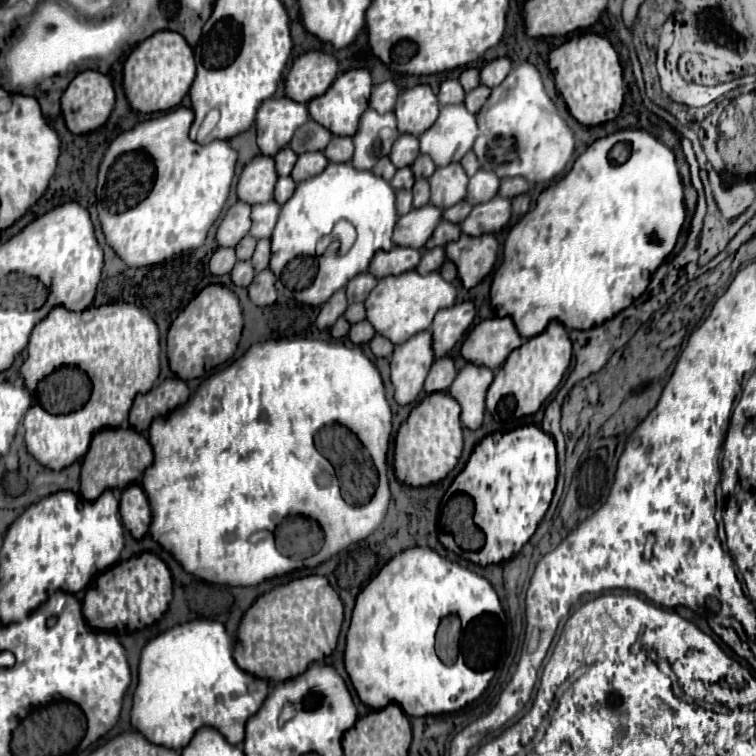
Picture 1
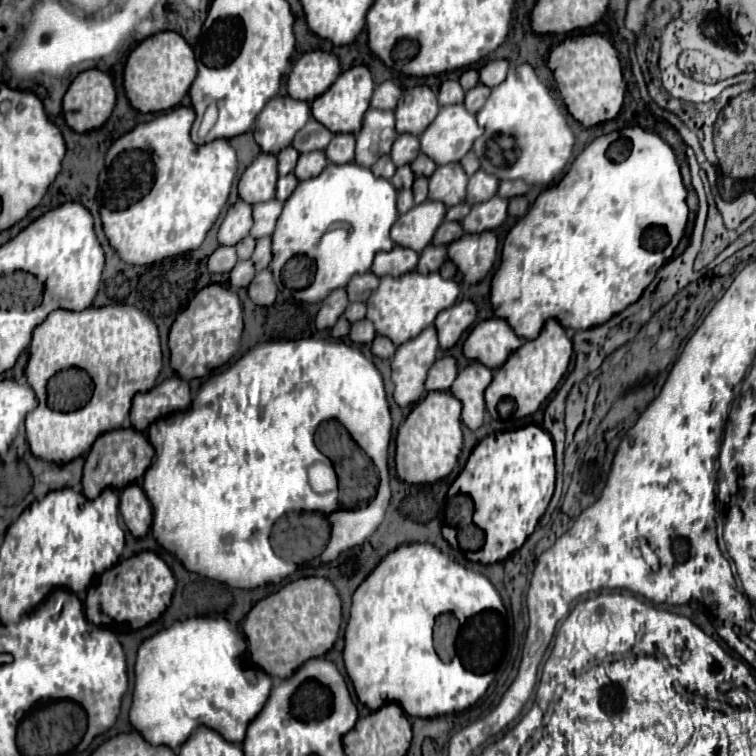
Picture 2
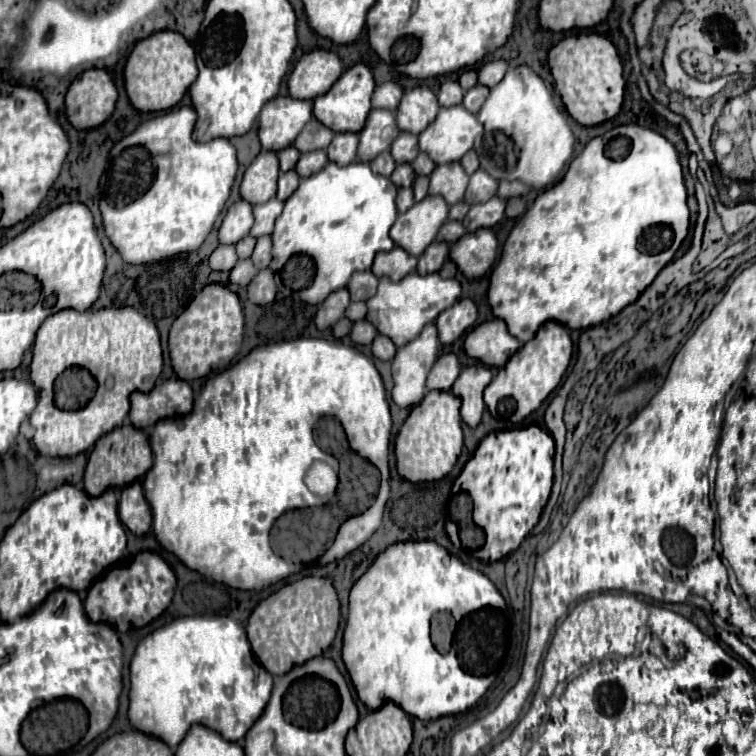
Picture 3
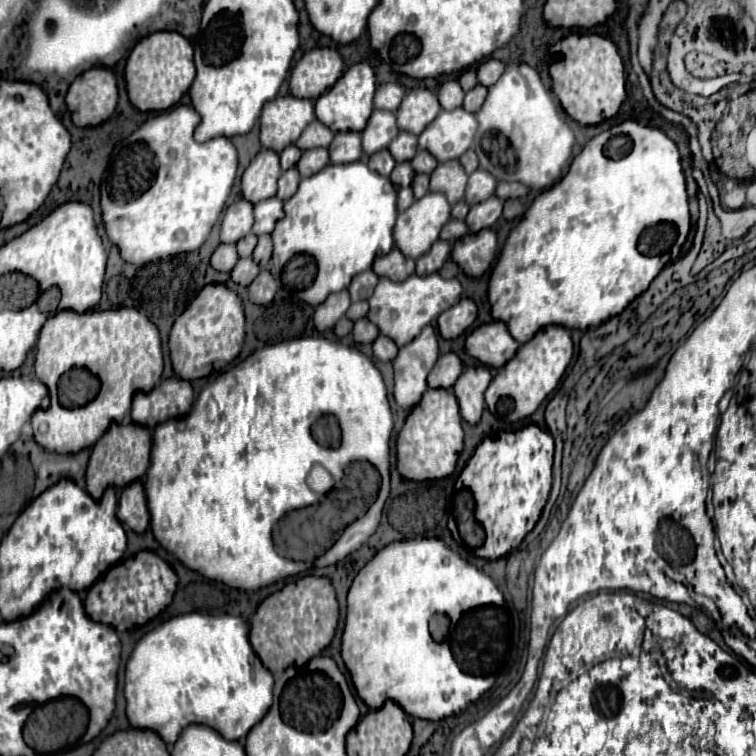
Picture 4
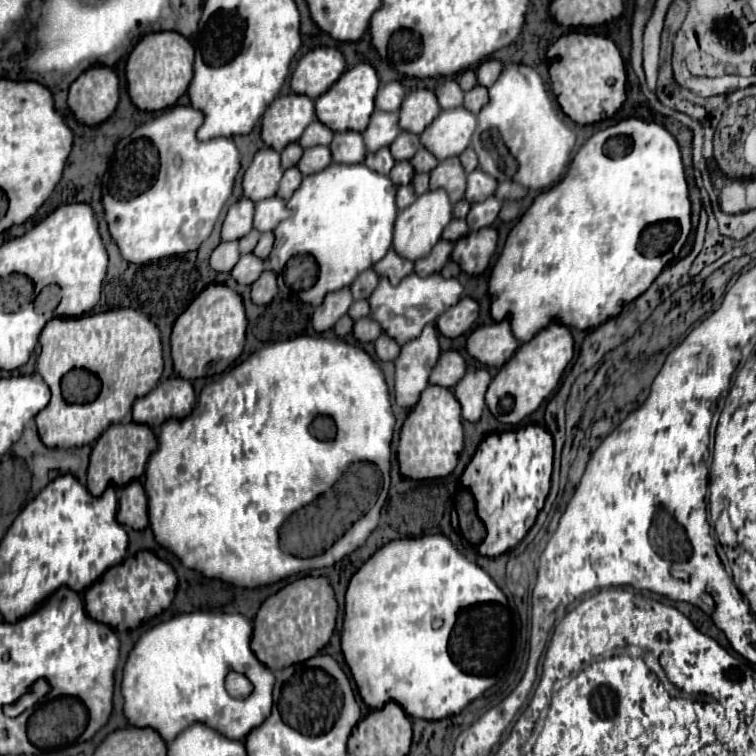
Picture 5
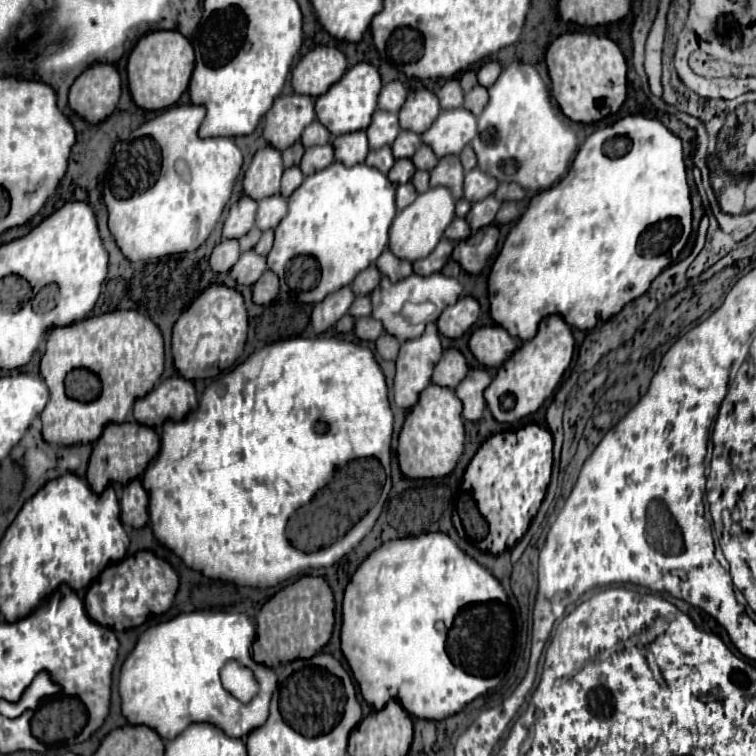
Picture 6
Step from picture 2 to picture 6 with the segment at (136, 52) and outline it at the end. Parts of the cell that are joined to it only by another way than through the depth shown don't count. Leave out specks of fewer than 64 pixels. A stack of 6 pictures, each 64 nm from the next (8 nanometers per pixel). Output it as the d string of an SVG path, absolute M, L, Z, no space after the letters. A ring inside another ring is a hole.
M152 32L140 38L128 56L128 86L134 102L144 110L162 110L178 102L194 70L194 48L180 32Z

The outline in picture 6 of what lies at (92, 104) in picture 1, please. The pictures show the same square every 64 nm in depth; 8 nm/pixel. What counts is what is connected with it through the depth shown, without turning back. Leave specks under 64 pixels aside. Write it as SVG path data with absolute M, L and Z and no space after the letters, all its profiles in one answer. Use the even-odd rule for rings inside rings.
M94 64L70 86L70 108L96 124L108 118L120 98L120 74L110 64Z

